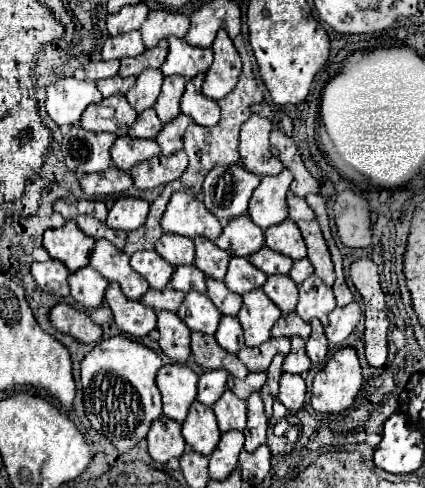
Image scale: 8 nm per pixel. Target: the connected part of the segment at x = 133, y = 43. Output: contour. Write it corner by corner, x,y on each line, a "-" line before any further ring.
128,32
124,36
116,36
116,38
108,38
102,46
102,60
122,60
122,58
132,58
142,54
146,48
142,44
140,32

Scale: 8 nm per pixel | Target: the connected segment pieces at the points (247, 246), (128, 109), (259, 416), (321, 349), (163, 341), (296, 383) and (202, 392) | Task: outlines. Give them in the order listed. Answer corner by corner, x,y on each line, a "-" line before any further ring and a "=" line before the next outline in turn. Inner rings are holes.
236,218
224,226
216,246
230,256
252,256
264,246
264,230
256,228
248,218
=
110,96
100,104
92,104
84,110
82,128
90,132
112,132
116,136
126,136
136,120
136,110
128,104
126,96
=
258,392
252,394
252,396
246,400
246,406
248,406
248,424
246,424
246,428
244,428
244,436
246,436
244,450
254,452
258,446
266,444
268,420
266,420
264,404
262,404
262,398
260,398
=
312,320
310,324
312,324
312,334
306,342
306,354
312,360
312,364
322,364
328,354
328,340
324,336
324,328
320,320
=
172,312
158,314
158,332
160,348
174,362
184,364
190,356
190,330
188,326
=
284,372
280,376
280,394
278,400
290,410
296,412
304,406
304,398
306,398
306,384
302,376
292,376
288,372
=
212,370
202,374
198,380
198,402
202,402
204,406
212,406
224,394
226,380
228,372
222,370

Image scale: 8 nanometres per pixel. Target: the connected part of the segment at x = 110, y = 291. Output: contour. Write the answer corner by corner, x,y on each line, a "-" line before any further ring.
110,284
106,288
104,298
114,314
114,322
120,328
120,332
132,338
142,338
156,328
156,312
152,308
142,306
140,302
128,300
118,284

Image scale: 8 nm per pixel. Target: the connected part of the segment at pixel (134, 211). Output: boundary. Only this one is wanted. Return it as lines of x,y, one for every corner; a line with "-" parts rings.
124,196
124,198
118,198
110,208
106,226
112,230
132,232
144,224
146,214
148,214
148,202

